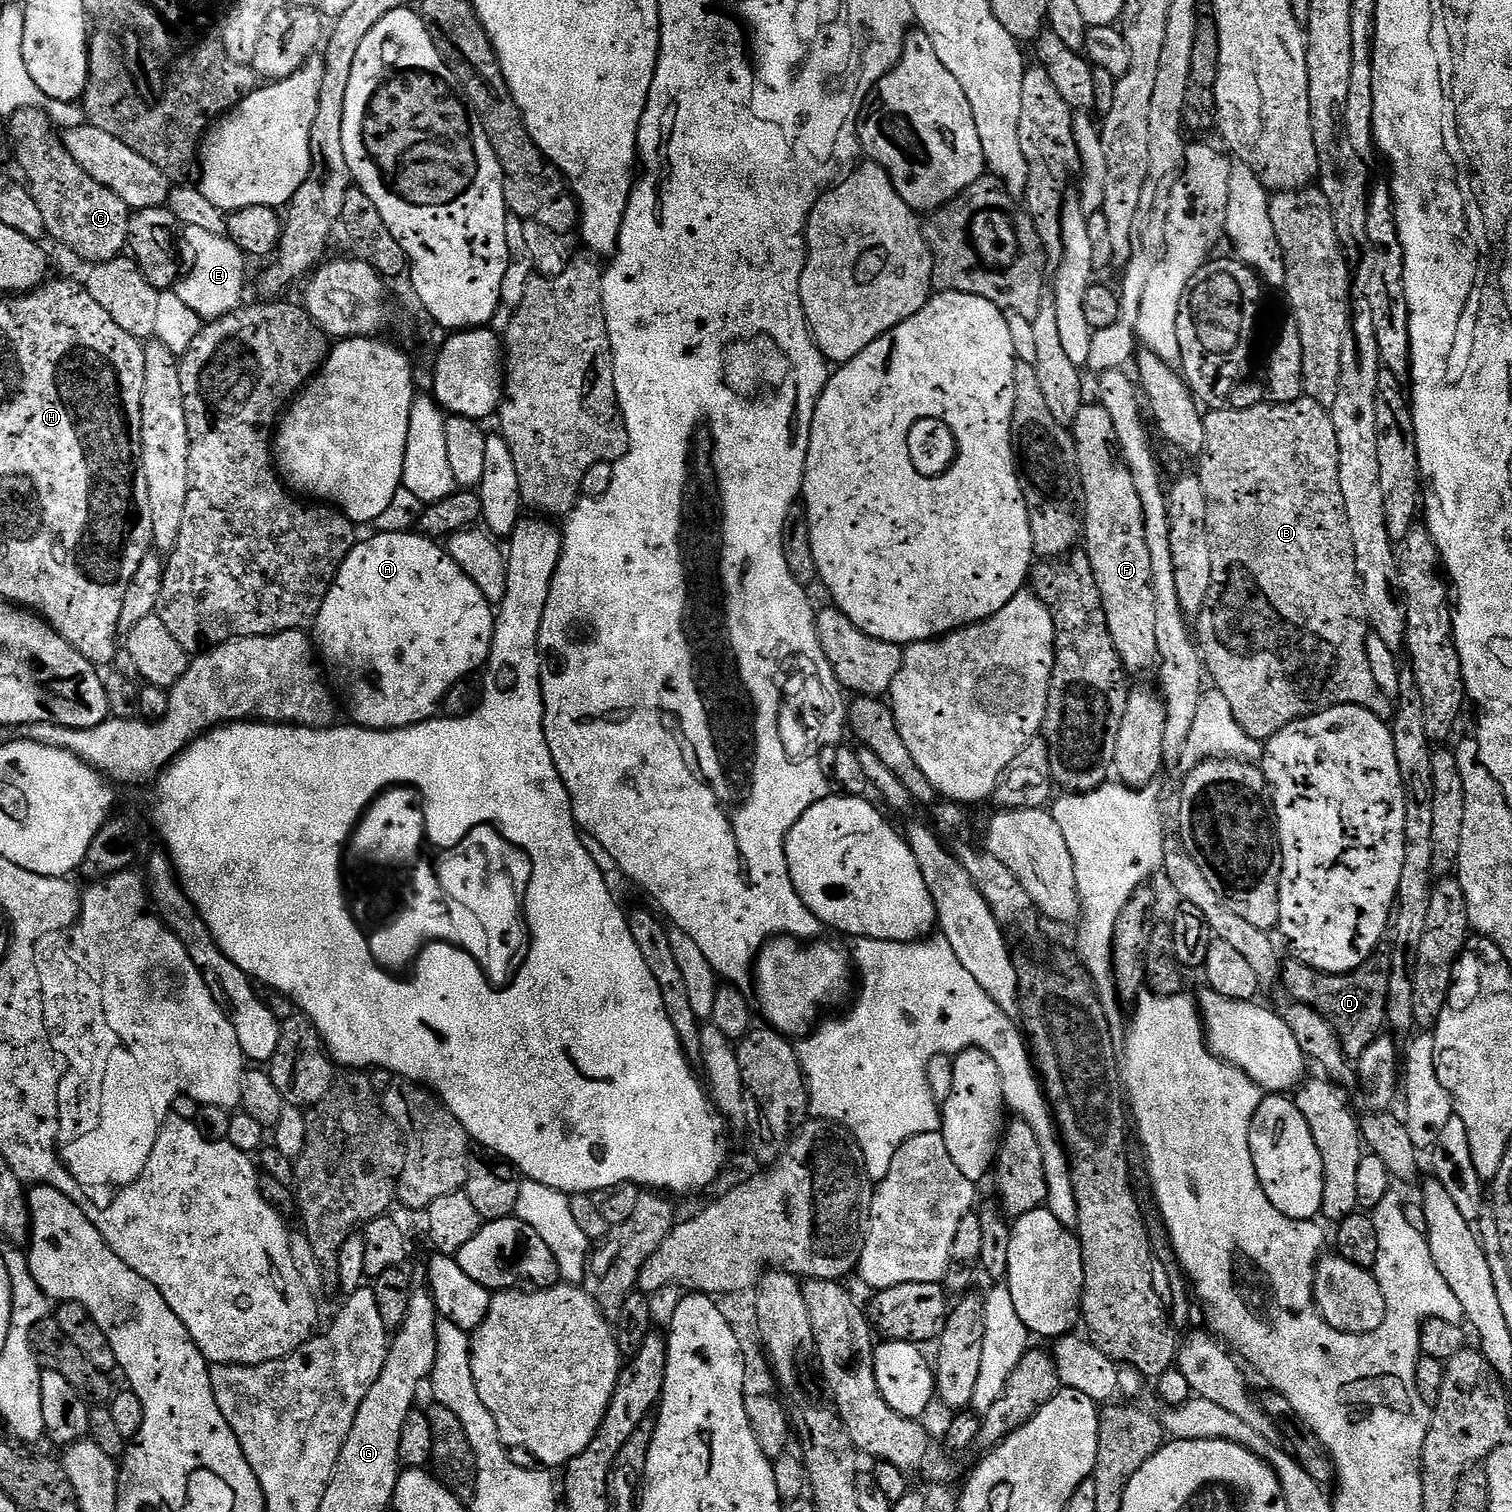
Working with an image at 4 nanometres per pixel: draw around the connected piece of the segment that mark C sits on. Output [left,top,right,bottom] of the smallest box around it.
[7,108,130,265]

